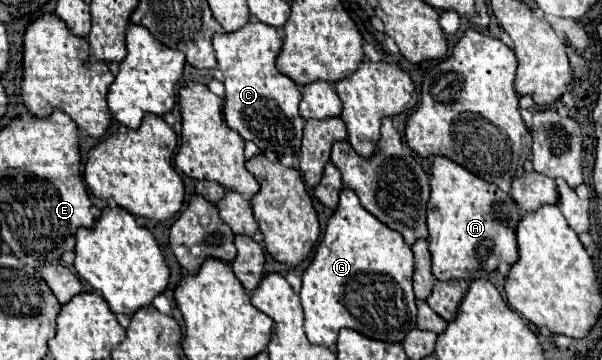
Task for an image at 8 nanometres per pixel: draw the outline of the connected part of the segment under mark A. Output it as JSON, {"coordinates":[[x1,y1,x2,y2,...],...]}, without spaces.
{"coordinates":[[439,155,433,157,429,185,429,253,433,261,433,275,439,281,465,279,467,271,493,271,499,261,505,261,507,265,517,261,515,227,523,211,515,205,515,201,511,201,509,193]]}

